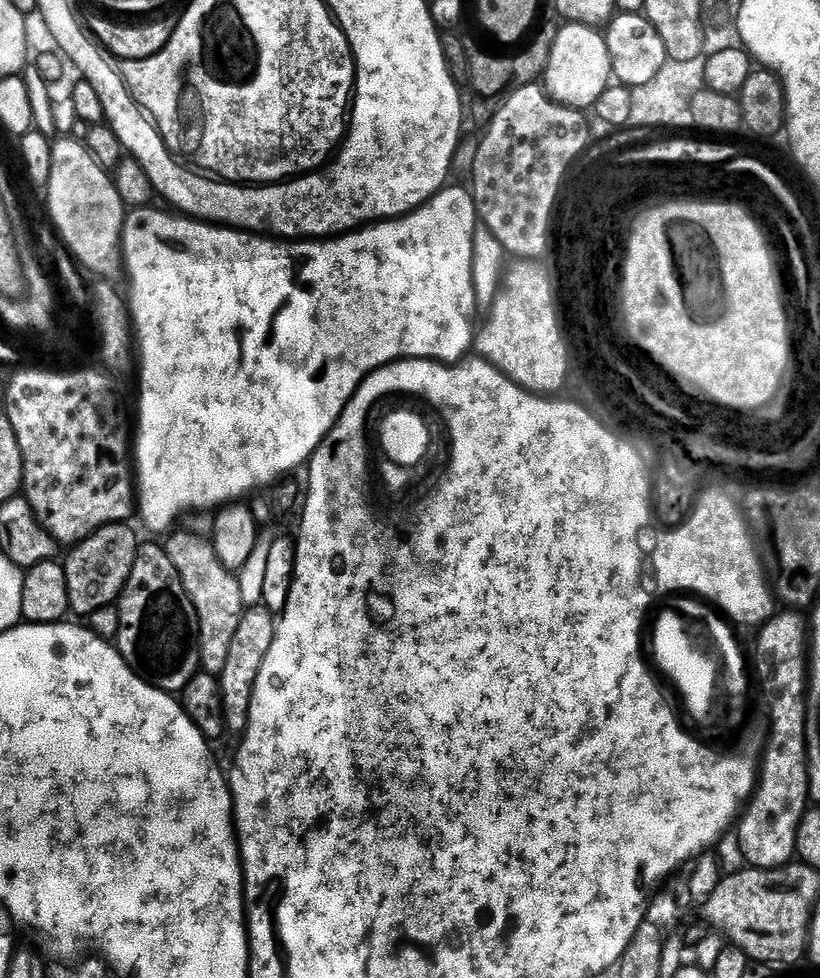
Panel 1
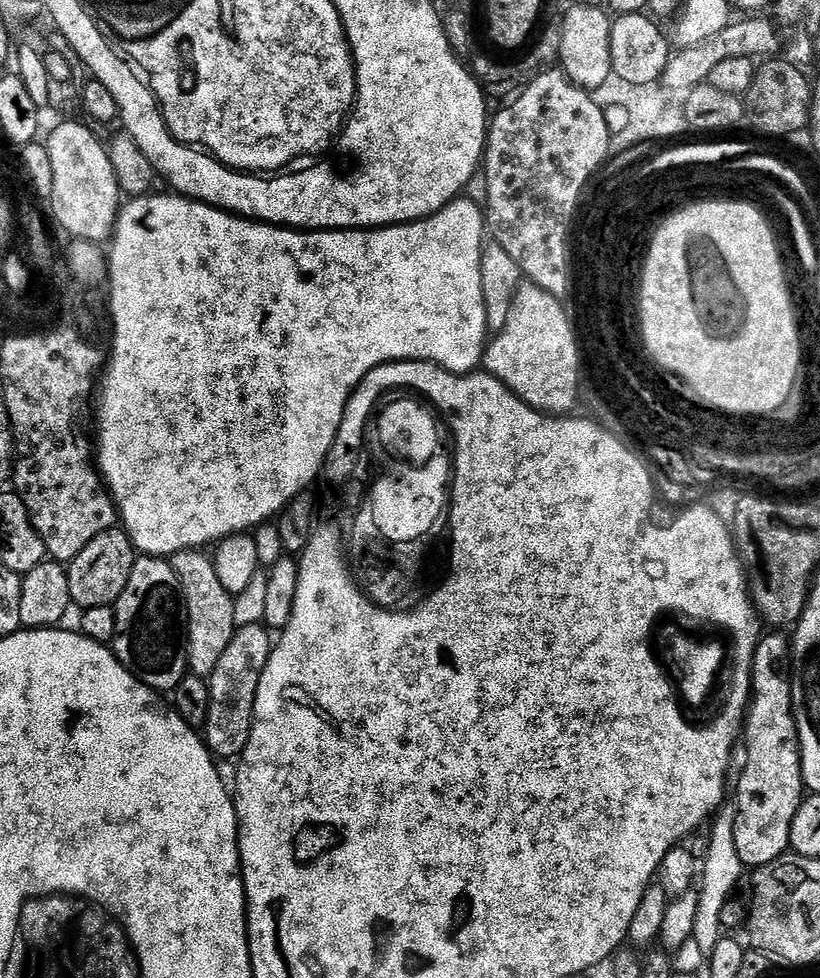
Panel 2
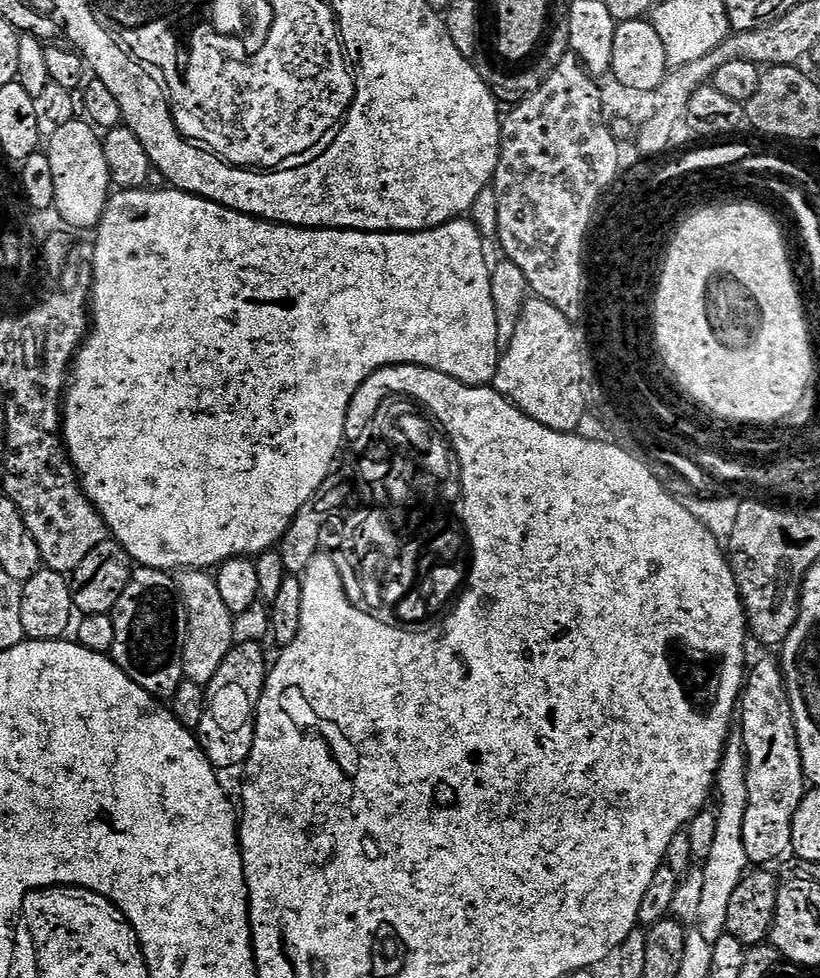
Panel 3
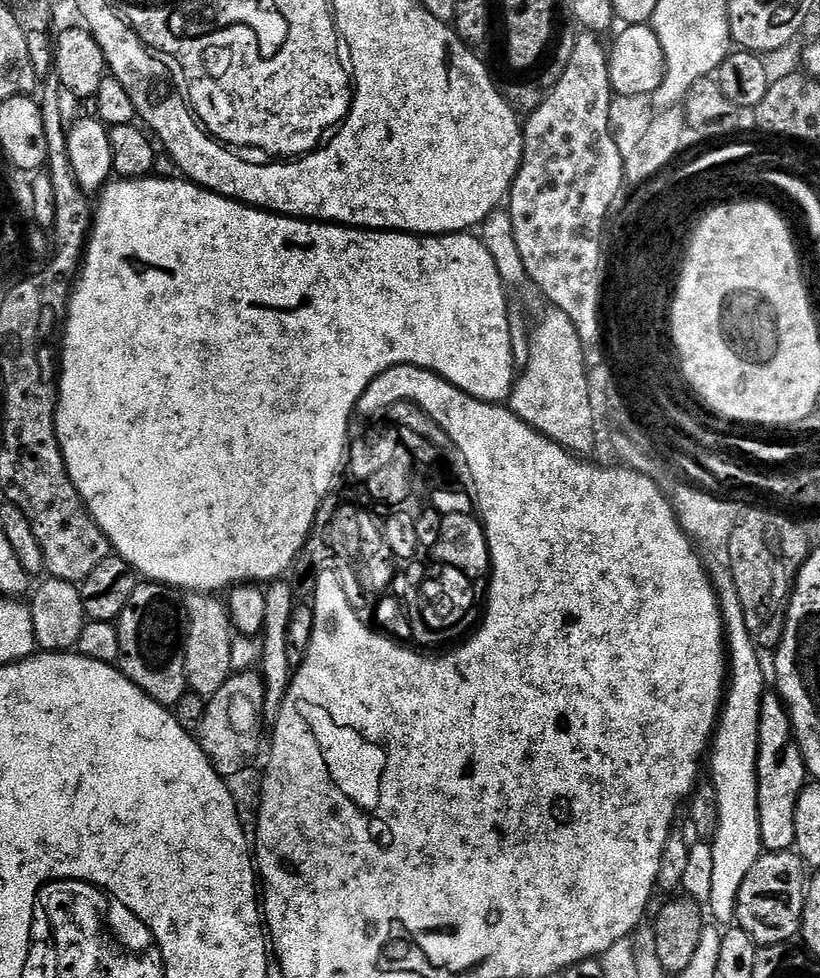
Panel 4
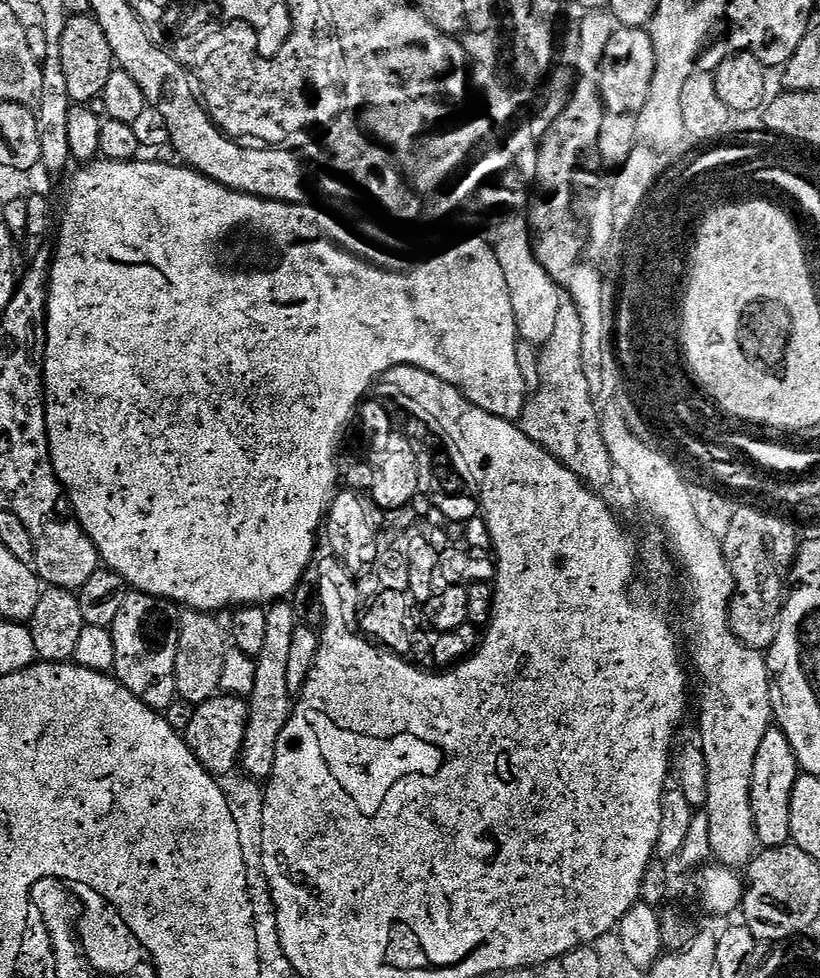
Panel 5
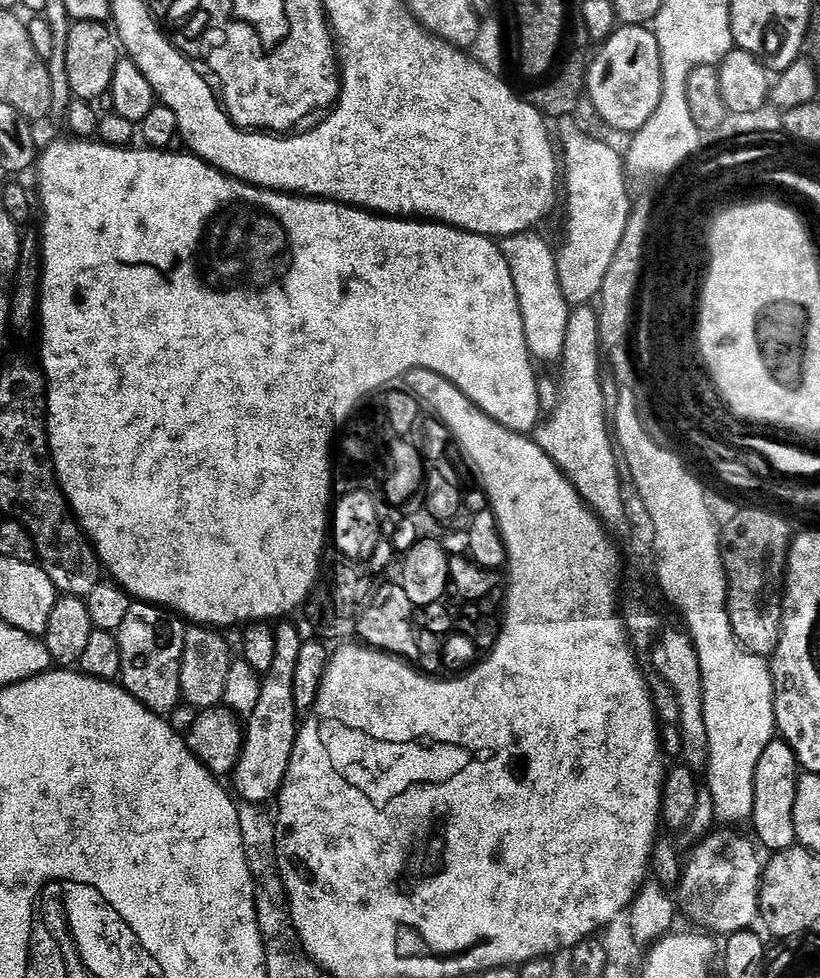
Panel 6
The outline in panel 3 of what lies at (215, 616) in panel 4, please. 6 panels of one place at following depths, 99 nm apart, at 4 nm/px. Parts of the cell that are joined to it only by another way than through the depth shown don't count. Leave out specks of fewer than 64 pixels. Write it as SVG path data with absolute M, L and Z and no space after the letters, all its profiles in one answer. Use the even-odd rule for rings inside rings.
M196 570L186 580L186 599L189 610L189 634L185 643L185 656L182 672L192 679L196 686L211 685L212 679L218 674L222 662L234 649L235 619L234 613L226 606L215 579L203 571Z

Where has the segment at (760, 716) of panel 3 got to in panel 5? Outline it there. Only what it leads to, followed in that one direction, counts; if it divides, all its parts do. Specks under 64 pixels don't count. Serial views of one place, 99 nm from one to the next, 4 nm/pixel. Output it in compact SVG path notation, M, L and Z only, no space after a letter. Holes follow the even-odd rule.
M779 726L770 727L758 748L751 779L756 838L765 849L782 847L789 843L790 800L794 794L794 782L801 774L800 763L796 760L796 755L786 738L784 729Z

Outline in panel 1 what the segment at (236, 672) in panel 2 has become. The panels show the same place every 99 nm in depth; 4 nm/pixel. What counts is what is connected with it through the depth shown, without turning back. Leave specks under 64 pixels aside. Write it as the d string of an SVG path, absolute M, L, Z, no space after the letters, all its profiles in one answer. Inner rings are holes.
M252 608L245 611L231 635L230 645L227 647L226 662L218 673L220 686L220 710L223 727L229 732L243 733L248 725L248 703L252 697L252 687L256 681L258 670L262 666L265 654L270 648L275 632L273 617L262 608Z

